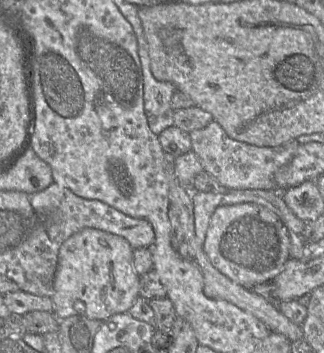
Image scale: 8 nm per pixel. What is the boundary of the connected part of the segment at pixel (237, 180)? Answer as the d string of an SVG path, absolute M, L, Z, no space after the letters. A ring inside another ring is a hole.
M214 120L206 127L190 132L189 135L191 151L200 160L203 170L228 190L276 189L275 172L293 159L300 145L296 139L276 147L257 147L236 141Z

